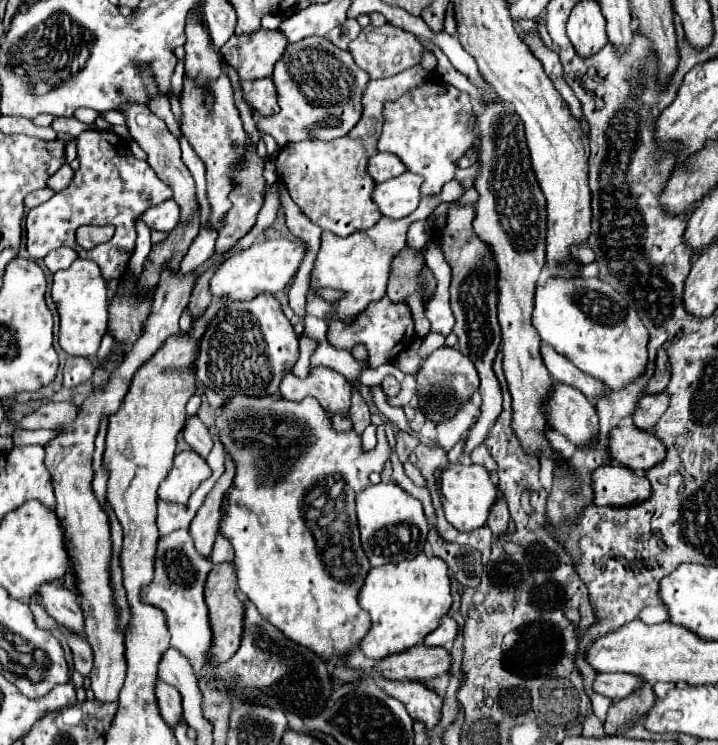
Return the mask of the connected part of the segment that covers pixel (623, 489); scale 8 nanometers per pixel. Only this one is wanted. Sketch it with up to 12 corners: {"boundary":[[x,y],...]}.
{"boundary":[[614,461],[592,471],[596,505],[634,505],[652,495],[644,475]]}

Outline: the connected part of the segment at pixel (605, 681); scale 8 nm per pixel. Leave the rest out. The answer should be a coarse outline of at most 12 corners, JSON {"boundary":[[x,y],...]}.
{"boundary":[[600,673],[592,689],[622,699],[640,687],[636,675]]}

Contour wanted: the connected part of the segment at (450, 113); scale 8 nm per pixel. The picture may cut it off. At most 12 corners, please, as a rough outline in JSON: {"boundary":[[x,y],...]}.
{"boundary":[[434,77],[386,103],[378,151],[454,179],[476,141],[468,93]]}

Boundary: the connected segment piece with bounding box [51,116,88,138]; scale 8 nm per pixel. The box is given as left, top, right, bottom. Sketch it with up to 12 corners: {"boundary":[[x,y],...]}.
{"boundary":[[74,116],[57,118],[51,127],[57,133],[68,133],[75,138],[88,125]]}

